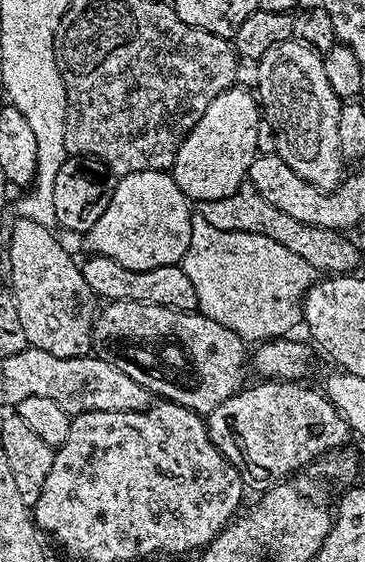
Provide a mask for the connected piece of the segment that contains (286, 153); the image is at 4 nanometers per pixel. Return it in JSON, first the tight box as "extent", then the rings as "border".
{"extent":[258,38,346,192],"border":[[[293,38],[278,42],[278,46],[270,46],[270,50],[266,50],[266,54],[258,63],[261,81],[272,80],[268,92],[276,103],[276,152],[286,162],[286,166],[290,166],[290,170],[294,170],[294,174],[302,177],[307,184],[313,184],[322,192],[335,192],[346,176],[346,161],[342,158],[342,149],[338,142],[338,114],[342,101],[334,94],[334,90],[330,90],[323,55],[309,44],[303,44],[301,40]]]}

